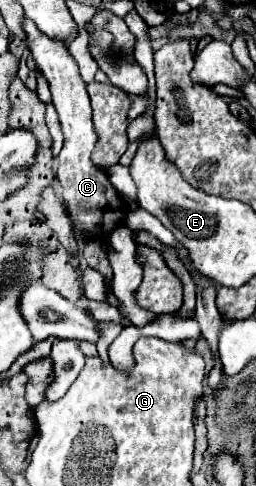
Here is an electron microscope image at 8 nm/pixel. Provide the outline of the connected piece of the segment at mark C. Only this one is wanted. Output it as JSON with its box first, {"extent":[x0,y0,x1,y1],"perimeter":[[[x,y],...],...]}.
{"extent":[23,19,127,247],"perimeter":[[[23,19],[23,25],[25,25],[25,33],[27,33],[27,47],[37,63],[37,67],[43,71],[43,75],[49,81],[53,105],[59,113],[59,121],[61,121],[63,135],[65,135],[65,145],[57,157],[57,161],[59,161],[57,179],[61,181],[63,203],[67,207],[69,219],[75,225],[75,241],[79,247],[83,247],[83,239],[99,237],[99,239],[107,241],[107,237],[119,225],[123,225],[127,205],[121,197],[117,197],[117,191],[111,185],[107,171],[103,171],[101,167],[97,167],[91,161],[91,151],[97,145],[97,133],[95,133],[93,121],[91,121],[91,105],[89,105],[85,81],[81,79],[79,67],[65,45],[45,37],[45,33],[41,33],[29,19]]]}

